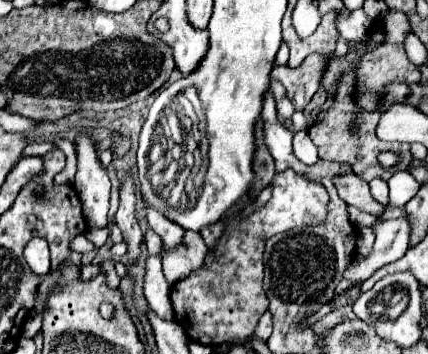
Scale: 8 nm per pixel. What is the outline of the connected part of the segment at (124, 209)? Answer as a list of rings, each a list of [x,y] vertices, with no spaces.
[[[127,178],[121,186],[121,194],[119,194],[119,210],[115,214],[115,224],[119,226],[121,234],[123,234],[123,242],[127,244],[127,254],[129,254],[129,262],[137,262],[139,252],[141,252],[141,244],[143,244],[143,232],[135,220],[135,184],[131,182],[131,178]]]

